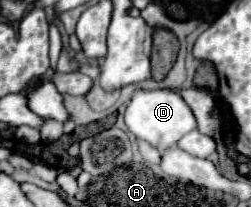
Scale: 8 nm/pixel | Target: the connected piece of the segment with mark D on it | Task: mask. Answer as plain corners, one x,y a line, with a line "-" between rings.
136,89
132,93
132,99
126,107
126,127
140,139
148,141
156,149
164,151
178,143
182,135
192,131
196,127
196,119
182,99
182,95
174,89

